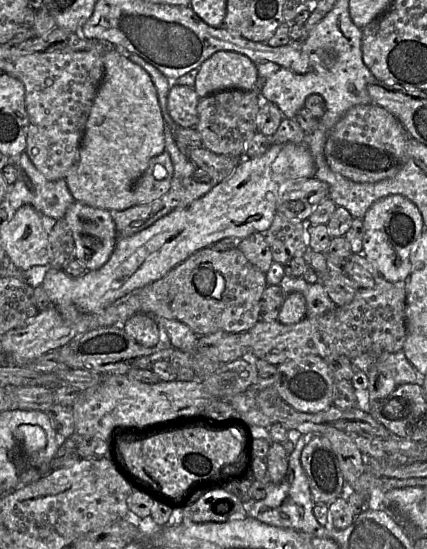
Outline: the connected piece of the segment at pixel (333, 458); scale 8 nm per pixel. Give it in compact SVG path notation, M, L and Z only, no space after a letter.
M314 435L309 440L301 454L301 465L314 503L328 505L341 496L343 475L338 458L326 437Z

